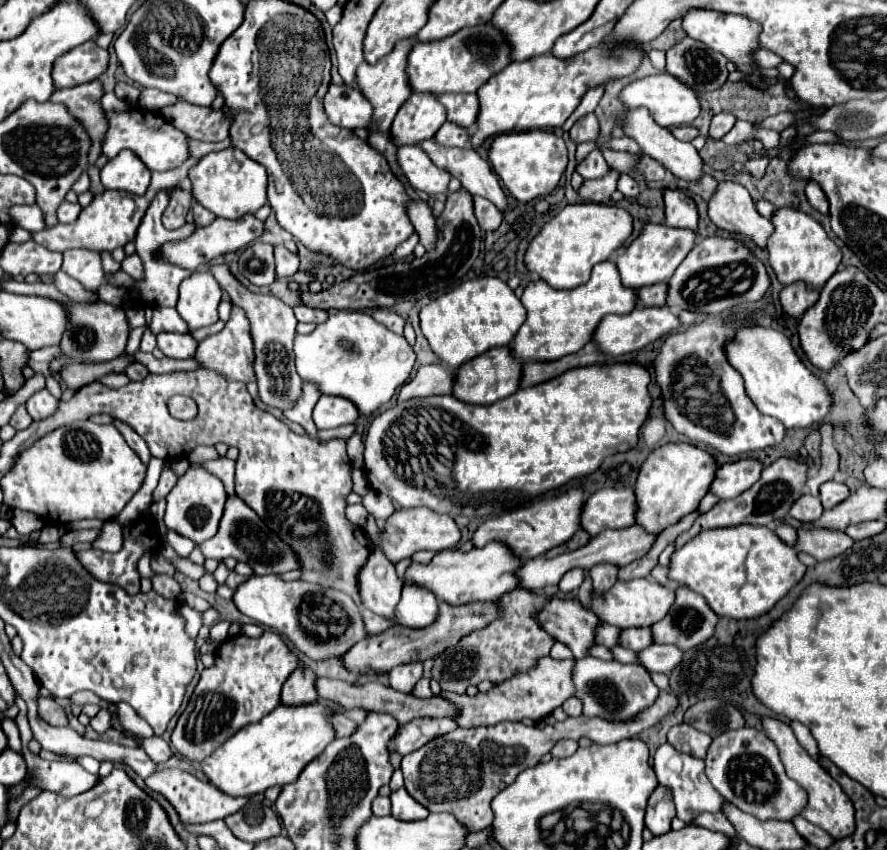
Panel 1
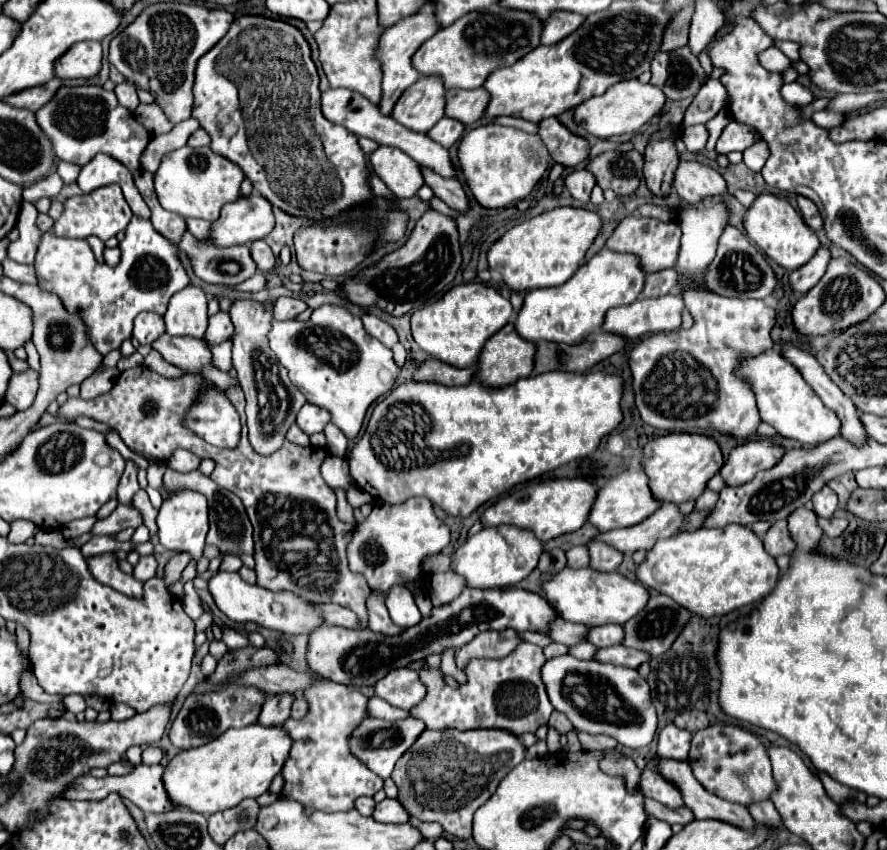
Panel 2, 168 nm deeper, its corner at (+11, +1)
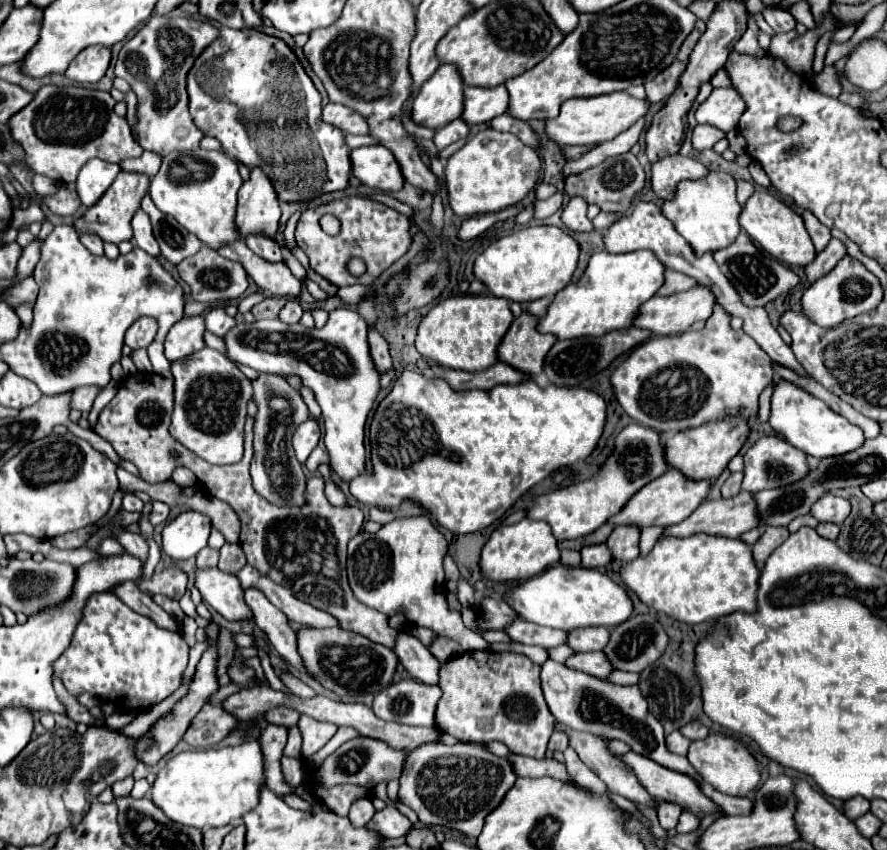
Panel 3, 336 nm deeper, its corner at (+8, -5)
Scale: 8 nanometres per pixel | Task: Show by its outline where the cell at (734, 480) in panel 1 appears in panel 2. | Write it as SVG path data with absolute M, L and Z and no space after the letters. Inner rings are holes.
M746 441L742 447L734 447L726 465L720 469L726 485L744 485L756 477L756 473L772 469L784 457L784 447L770 441Z

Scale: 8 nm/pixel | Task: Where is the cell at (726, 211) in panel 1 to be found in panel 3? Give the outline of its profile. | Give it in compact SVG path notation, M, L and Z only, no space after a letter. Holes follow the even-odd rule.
M669 155L653 163L653 191L661 199L673 199L677 191L677 183L683 179L703 179L709 175L709 169L697 161L683 155Z

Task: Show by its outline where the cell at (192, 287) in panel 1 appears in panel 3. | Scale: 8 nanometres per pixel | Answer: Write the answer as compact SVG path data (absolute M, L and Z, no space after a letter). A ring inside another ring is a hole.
M203 315L183 317L179 323L175 323L165 339L165 357L169 361L183 359L199 349L205 347L205 323Z

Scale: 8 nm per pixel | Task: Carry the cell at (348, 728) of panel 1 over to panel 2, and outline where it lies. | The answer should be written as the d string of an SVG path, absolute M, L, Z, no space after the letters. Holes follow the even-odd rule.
M296 691L296 693L294 693L294 703L292 703L292 713L290 713L290 717L292 717L292 719L300 719L300 717L304 717L304 713L308 713L308 703L304 703L302 693Z

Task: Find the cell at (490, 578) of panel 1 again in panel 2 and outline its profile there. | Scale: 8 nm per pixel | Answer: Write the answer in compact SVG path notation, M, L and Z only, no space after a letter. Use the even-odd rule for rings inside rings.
M498 525L498 527L486 527L480 533L468 537L468 541L454 553L452 567L458 575L466 577L468 587L502 589L512 587L522 579L526 579L536 569L540 555L542 555L542 541L536 539L532 531L520 529L516 525Z

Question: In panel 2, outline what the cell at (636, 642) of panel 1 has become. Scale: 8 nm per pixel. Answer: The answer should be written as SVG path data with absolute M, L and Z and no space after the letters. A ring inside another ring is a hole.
M564 567L556 575L552 575L548 581L540 585L540 595L556 609L556 615L564 621L572 623L582 623L586 627L596 627L588 629L586 641L592 643L594 647L610 647L620 643L620 637L624 637L624 631L620 629L622 623L618 625L606 625L606 623L616 623L616 621L628 621L628 617L634 617L648 601L648 591L634 581L628 581L620 573L600 573L596 569L570 569Z

